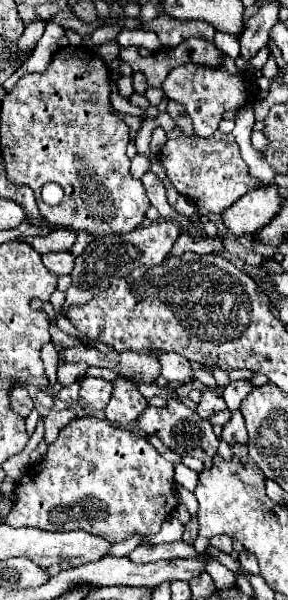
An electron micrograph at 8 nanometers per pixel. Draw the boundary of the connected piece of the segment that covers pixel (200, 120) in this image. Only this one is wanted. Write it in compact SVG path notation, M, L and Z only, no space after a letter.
M193 64L171 70L167 80L163 82L165 96L183 104L183 108L193 120L197 136L211 136L211 132L219 128L223 112L245 106L247 100L251 98L251 88L253 88L253 80L249 76L231 76L223 68L217 68L217 70L215 68L195 68Z

